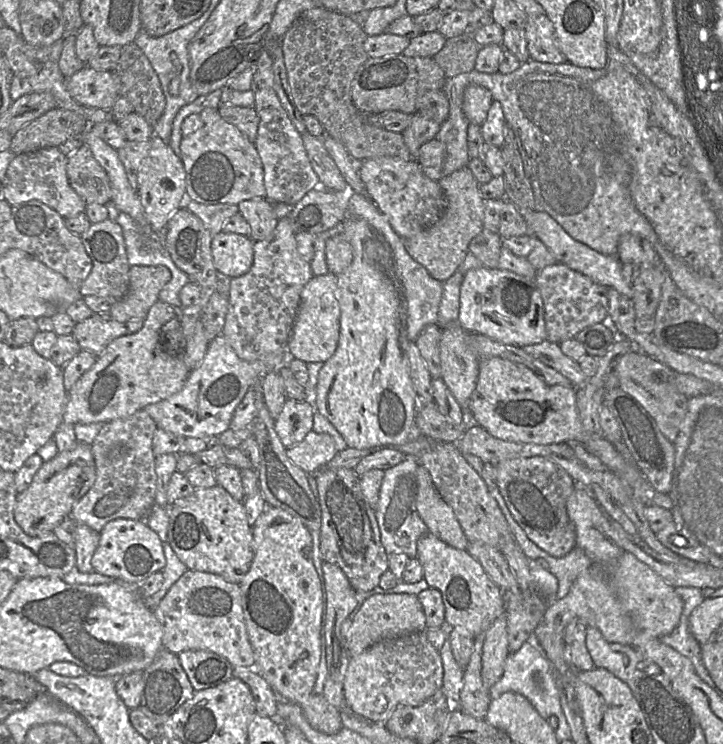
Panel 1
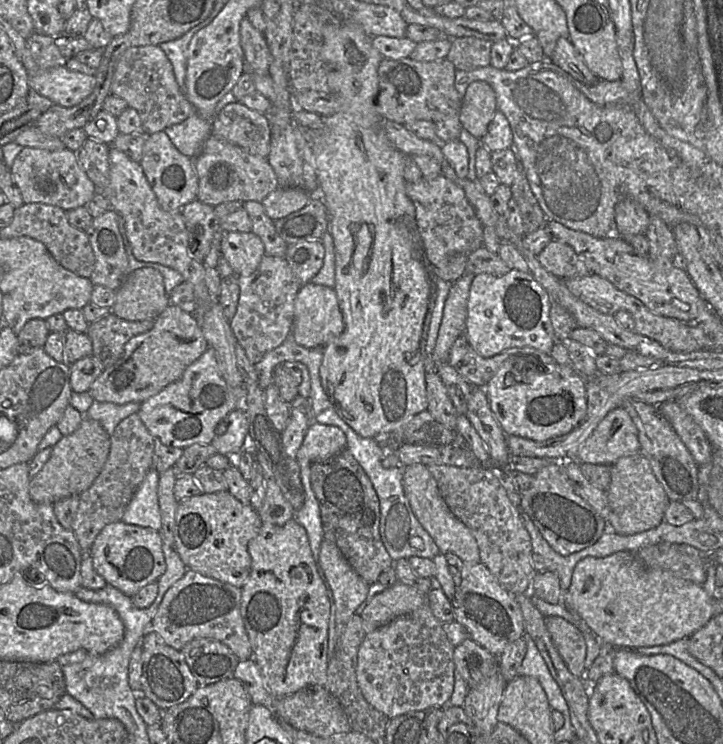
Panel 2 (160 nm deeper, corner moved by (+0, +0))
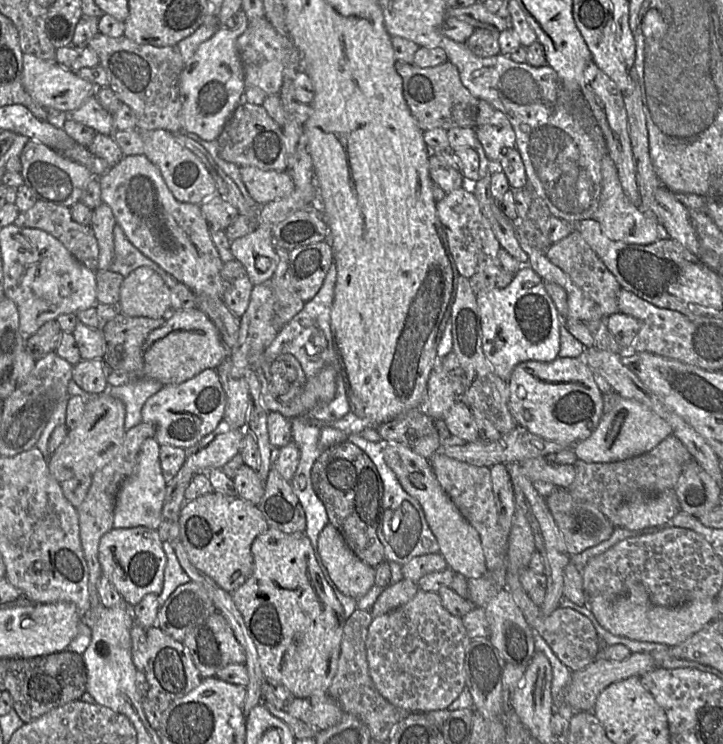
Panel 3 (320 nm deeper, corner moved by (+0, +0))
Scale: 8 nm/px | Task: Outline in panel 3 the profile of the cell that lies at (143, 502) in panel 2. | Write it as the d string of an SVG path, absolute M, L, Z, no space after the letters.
M148 438L142 443L136 467L122 482L116 496L114 528L145 526L157 529L159 527L167 484L160 465L160 446L155 438Z

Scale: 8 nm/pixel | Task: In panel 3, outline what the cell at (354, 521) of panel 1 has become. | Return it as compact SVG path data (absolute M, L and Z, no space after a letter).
M348 440L322 450L312 466L311 482L326 508L329 523L338 529L350 549L373 568L384 562L385 550L377 533L384 513L384 487L369 456Z

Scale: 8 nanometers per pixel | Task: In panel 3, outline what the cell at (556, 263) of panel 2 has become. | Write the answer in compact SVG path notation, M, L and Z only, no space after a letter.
M574 229L567 237L552 244L545 253L551 263L559 267L576 286L599 305L605 320L609 315L618 312L617 297L621 286L579 231Z

